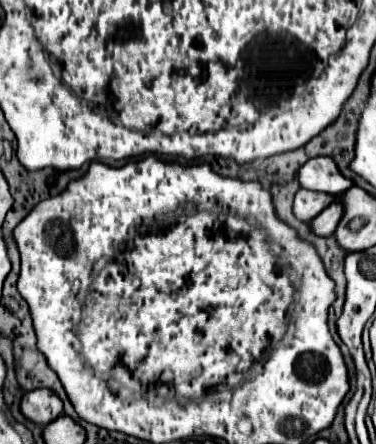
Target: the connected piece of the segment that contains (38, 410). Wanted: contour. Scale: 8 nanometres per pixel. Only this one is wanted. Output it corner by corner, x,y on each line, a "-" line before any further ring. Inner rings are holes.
47,388
31,390
21,400
21,412
29,420
45,426
63,414
63,402
55,392

